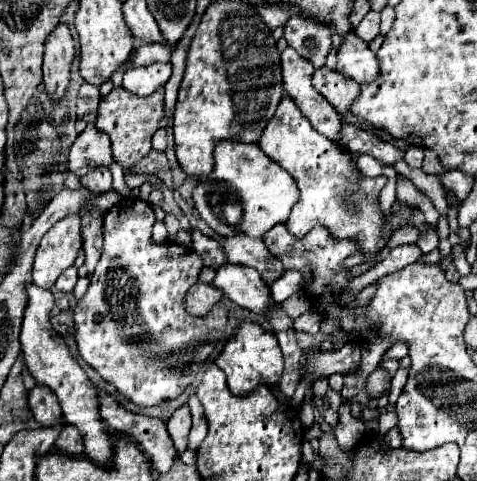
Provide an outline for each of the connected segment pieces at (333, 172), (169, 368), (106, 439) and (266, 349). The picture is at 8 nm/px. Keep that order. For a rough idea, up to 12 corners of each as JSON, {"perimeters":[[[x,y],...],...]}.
{"perimeters":[[[288,95],[258,145],[298,183],[286,223],[324,227],[378,261],[378,197],[354,155],[316,133]],[[150,203],[104,215],[74,307],[80,357],[128,401],[180,397],[228,309],[184,309],[204,267],[152,241]],[[28,285],[26,367],[56,393],[86,455],[112,461],[98,391],[50,325],[54,297]],[[240,323],[216,365],[230,393],[278,385],[284,357],[272,333]]]}

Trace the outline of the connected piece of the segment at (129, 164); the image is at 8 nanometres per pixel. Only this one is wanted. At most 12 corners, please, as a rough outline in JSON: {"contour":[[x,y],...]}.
{"contour":[[114,87],[94,125],[114,161],[136,167],[152,135],[170,129],[164,91],[150,97]]}

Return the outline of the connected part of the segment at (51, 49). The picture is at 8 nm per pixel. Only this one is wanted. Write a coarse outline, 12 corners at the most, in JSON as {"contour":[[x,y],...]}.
{"contour":[[58,25],[46,41],[44,87],[64,99],[74,61],[74,39]]}

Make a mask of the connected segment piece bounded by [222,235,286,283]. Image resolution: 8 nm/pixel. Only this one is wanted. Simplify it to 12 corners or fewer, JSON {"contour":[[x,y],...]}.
{"contour":[[224,239],[230,263],[254,267],[266,283],[286,271],[262,239]]}

